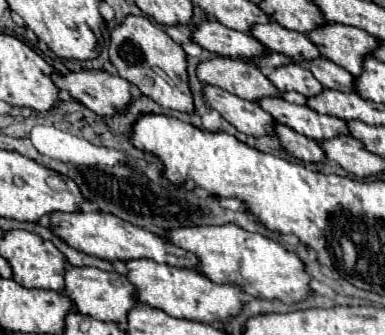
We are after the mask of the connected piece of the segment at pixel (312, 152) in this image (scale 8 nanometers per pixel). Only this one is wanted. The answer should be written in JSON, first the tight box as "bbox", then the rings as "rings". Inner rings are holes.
{"bbox":[275,123,325,163],"rings":[[[275,123],[275,137],[283,145],[283,151],[291,153],[293,157],[297,157],[301,161],[313,161],[315,163],[315,161],[325,159],[325,155],[323,155],[317,141],[307,139],[305,135],[295,133],[293,129],[289,129],[289,127],[281,125],[281,123]]]}

